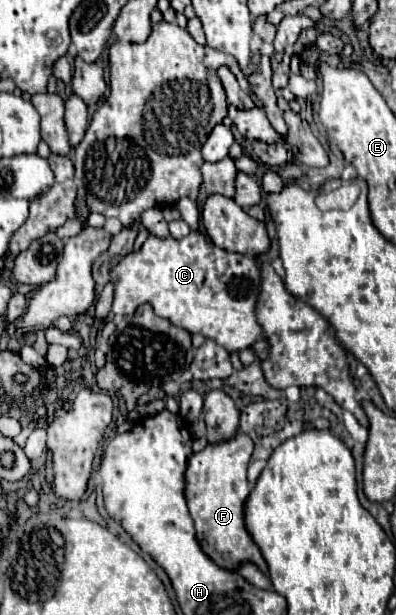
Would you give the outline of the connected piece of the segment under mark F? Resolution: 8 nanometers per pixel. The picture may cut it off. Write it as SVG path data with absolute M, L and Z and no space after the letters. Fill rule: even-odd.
M241 431L233 441L225 445L207 445L201 453L195 453L189 459L185 473L185 497L189 513L195 521L197 541L201 549L223 569L235 571L241 563L251 561L263 573L267 573L267 563L255 545L253 537L245 529L245 501L251 493L247 481L247 465L253 453L251 437Z

